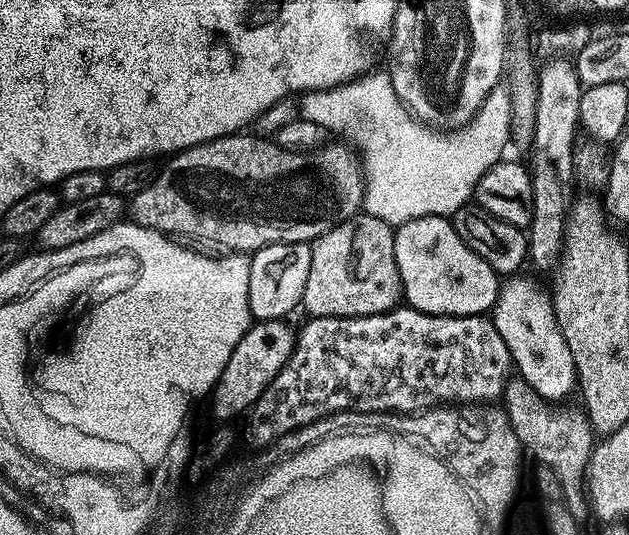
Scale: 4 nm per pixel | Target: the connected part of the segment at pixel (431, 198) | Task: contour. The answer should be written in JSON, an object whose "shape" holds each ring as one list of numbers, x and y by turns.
{"shape":[[372,69,366,73,355,77,355,111,359,111,359,115,371,115,371,155,365,159,369,180,365,193,365,211,368,215,376,215,381,217,381,221,392,225,408,223,417,217,425,217,426,215,446,215,454,216,457,209,468,206,472,202,475,187,481,181,481,177,494,163,500,162,504,158,503,150,507,147,507,138,511,135,513,124,507,119,507,95,503,95,503,87,494,87,489,93,489,97,483,103,482,109,475,115,474,119,467,124,466,127,450,133,440,133,438,130,432,129,425,123,420,123,414,115,408,111,406,105,397,97,397,93,393,89,393,81,391,76,383,69]]}

